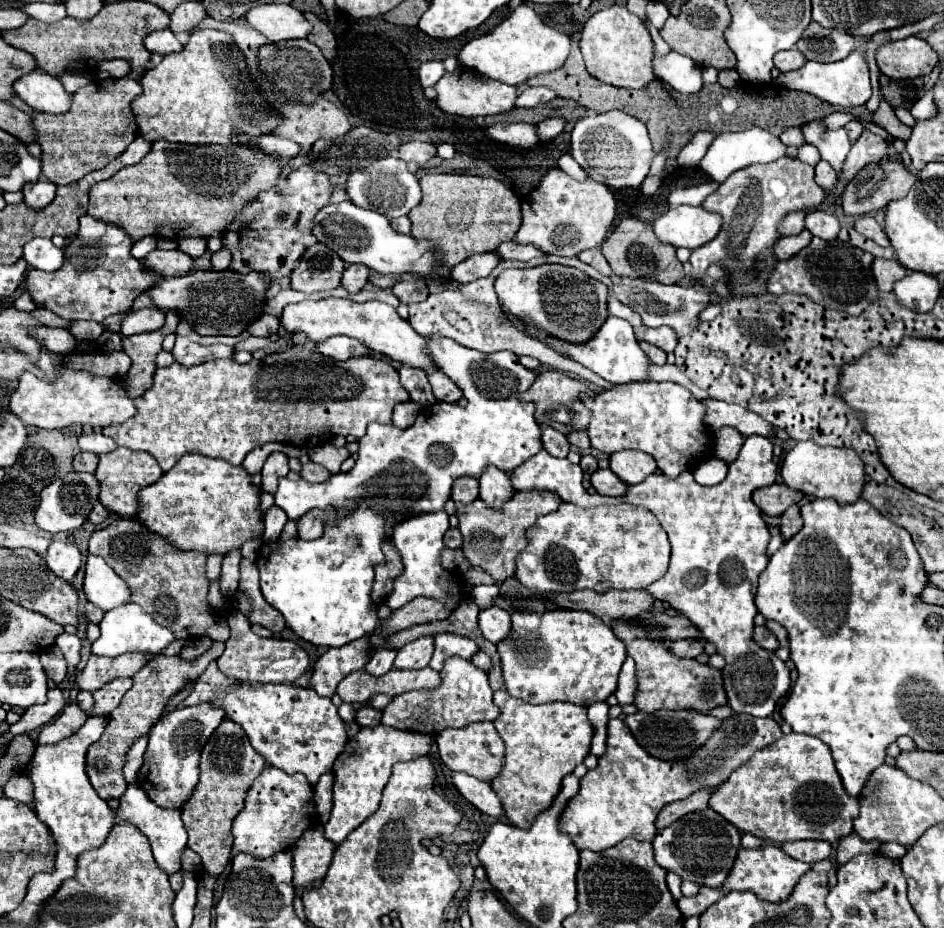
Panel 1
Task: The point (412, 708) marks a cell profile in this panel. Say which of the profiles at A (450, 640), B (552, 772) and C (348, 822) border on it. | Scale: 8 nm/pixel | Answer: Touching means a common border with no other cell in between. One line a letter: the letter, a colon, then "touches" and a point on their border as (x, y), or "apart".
A: touches (452, 656)
B: touches (495, 705)
C: touches (408, 729)

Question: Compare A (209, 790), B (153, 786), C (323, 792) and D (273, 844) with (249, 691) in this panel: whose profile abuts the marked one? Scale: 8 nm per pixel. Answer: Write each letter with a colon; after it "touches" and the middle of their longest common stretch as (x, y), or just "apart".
A: touches (248, 738)
B: touches (217, 707)
C: touches (320, 776)
D: touches (292, 773)

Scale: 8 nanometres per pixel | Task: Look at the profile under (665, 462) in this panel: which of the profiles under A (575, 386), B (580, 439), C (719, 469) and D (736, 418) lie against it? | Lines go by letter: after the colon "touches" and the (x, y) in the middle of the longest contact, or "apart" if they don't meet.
A: touches (586, 407)
B: touches (589, 438)
C: touches (700, 462)
D: touches (703, 417)

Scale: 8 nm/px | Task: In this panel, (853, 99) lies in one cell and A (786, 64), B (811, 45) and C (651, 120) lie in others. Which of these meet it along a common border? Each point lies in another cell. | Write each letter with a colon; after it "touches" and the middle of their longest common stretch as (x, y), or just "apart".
A: touches (795, 69)
B: touches (833, 61)
C: touches (817, 97)

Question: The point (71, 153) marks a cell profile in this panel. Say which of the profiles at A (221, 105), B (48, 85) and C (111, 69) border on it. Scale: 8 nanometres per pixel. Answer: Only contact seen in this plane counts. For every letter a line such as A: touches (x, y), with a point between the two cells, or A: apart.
A: touches (132, 110)
B: touches (57, 113)
C: touches (111, 77)

